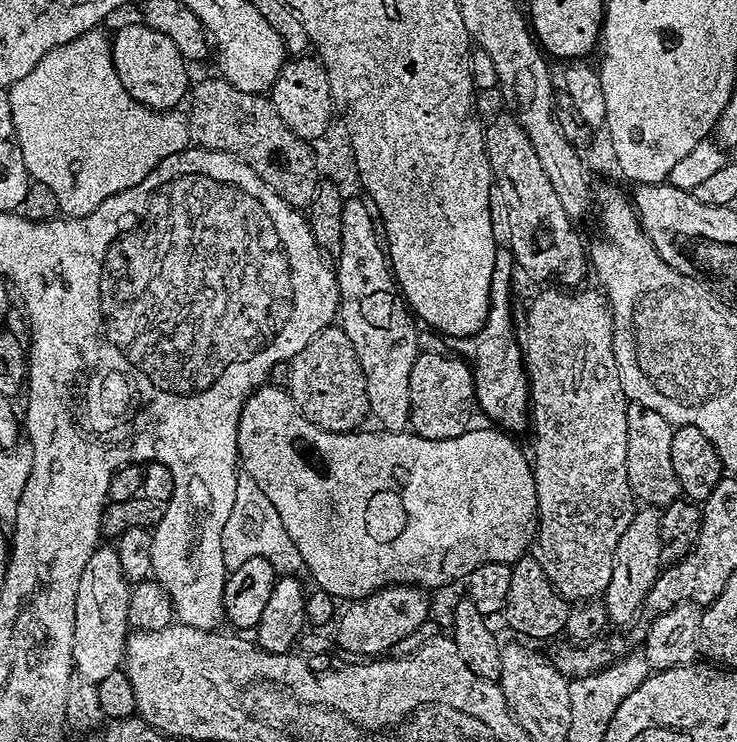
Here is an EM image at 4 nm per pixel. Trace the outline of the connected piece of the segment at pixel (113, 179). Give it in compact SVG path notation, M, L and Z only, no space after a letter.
M93 30L74 38L74 42L66 42L62 46L50 50L44 55L42 62L38 62L38 66L34 66L34 70L30 70L30 74L26 74L26 78L22 78L8 89L10 110L14 114L14 142L22 150L22 162L26 162L26 170L35 183L45 184L50 186L50 190L54 190L54 198L58 198L60 212L65 217L88 216L95 208L102 206L102 202L106 198L127 188L133 188L135 184L142 182L146 178L146 174L150 174L150 170L154 170L160 165L162 158L181 152L190 144L187 111L157 110L146 104L139 104L128 93L126 86L122 86L122 78L118 78L118 70L112 61L112 45L109 37L107 35L104 37L102 33L103 31Z

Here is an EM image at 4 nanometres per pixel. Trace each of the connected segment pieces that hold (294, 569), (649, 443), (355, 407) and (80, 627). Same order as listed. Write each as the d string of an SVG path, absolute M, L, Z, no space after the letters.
M241 475L237 482L236 505L230 510L230 518L226 518L226 526L222 530L222 550L224 566L228 570L242 566L242 562L250 562L250 558L261 556L270 562L270 566L274 566L277 574L291 574L300 578L306 572L302 554L298 554L294 542L290 542L290 534L286 534L286 526L282 526L278 510L274 510L270 498L266 498L246 475Z
M641 404L628 406L628 453L626 454L626 474L630 478L632 495L641 505L661 510L681 499L678 474L670 462L670 438L673 425L658 410L643 408Z
M338 326L324 328L288 364L286 391L296 404L297 412L301 412L314 426L327 432L357 431L361 427L360 420L352 415L355 412L360 416L369 415L364 371L358 362L358 354L354 354L354 346L350 346L350 338L346 338L346 334Z
M97 546L94 554L90 554L90 562L86 562L86 570L82 570L82 578L78 582L78 602L74 602L74 646L72 647L72 667L77 677L99 682L109 674L121 671L125 663L124 651L128 645L130 629L128 627L128 594L130 585L122 574L122 565L118 562L115 547Z

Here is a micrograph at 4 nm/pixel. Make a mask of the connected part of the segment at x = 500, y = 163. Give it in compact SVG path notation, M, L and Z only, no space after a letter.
M503 115L487 121L484 129L484 149L492 167L494 186L502 193L502 203L506 205L506 214L510 221L510 242L507 247L511 248L512 257L521 273L525 272L536 280L557 280L560 283L557 285L568 290L579 289L585 283L584 275L589 275L590 272L586 244L584 248L579 234L576 233L577 225L566 214L554 186L550 186L550 178L546 178L546 170L542 170L542 162L538 162L538 154L534 154L534 146L526 130L522 130L515 116Z

